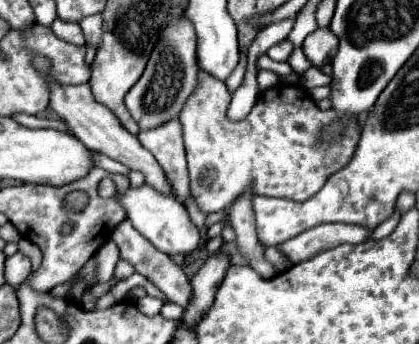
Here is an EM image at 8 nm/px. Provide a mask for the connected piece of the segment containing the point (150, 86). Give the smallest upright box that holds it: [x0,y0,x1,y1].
[125,17,199,129]

